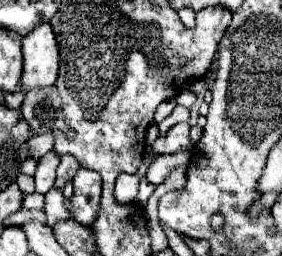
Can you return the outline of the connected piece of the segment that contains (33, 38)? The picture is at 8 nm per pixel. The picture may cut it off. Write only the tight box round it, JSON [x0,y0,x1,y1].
[23,23,59,91]

